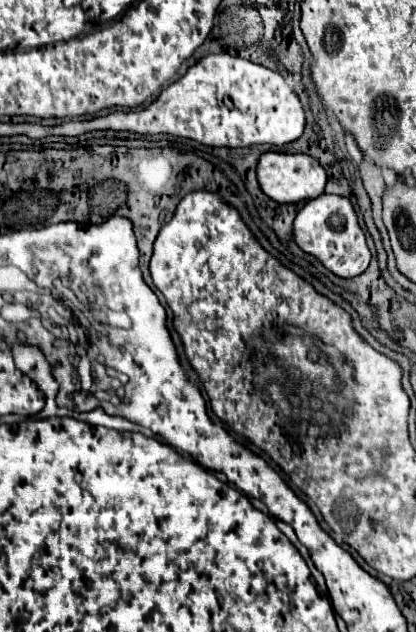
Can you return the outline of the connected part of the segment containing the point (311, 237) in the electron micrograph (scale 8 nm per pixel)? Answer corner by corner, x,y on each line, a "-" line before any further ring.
320,194
304,204
304,208
296,214
292,224
294,242
306,252
320,260
330,272
340,278
360,276
370,264
370,250
366,246
366,238
362,228
358,226
356,212
348,198
336,194

